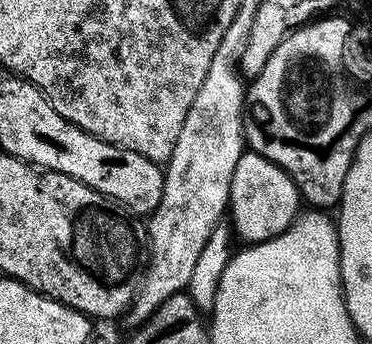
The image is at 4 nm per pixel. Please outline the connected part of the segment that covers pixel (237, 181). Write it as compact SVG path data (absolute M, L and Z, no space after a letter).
M244 152L233 168L233 184L229 203L229 225L240 243L268 242L288 230L301 213L297 184L280 166L265 160L265 156Z

